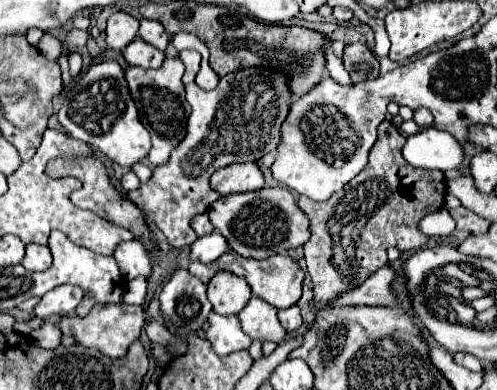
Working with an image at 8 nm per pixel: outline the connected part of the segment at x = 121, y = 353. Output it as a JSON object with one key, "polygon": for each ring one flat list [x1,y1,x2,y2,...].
{"polygon":[[118,302,118,304,96,304,92,310,90,310,90,316,64,316,58,326,62,330,62,334,66,336,72,336,78,344,86,346,86,348,96,348,100,350,102,354,106,354,108,358,124,358,130,344,138,340,140,336,140,330,142,326,146,324,146,318,144,318,144,310,142,306,130,306,126,302]]}

